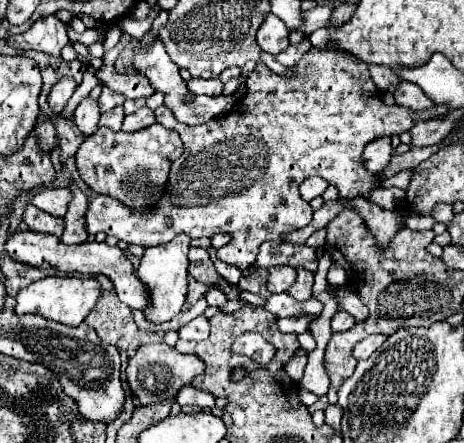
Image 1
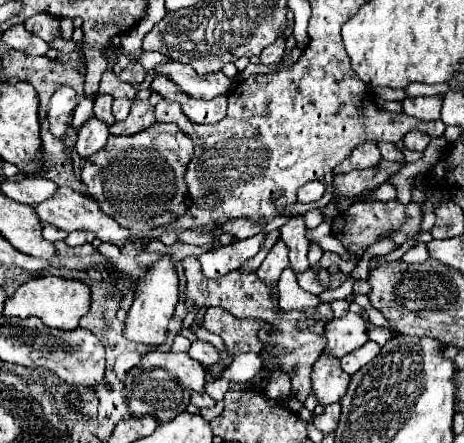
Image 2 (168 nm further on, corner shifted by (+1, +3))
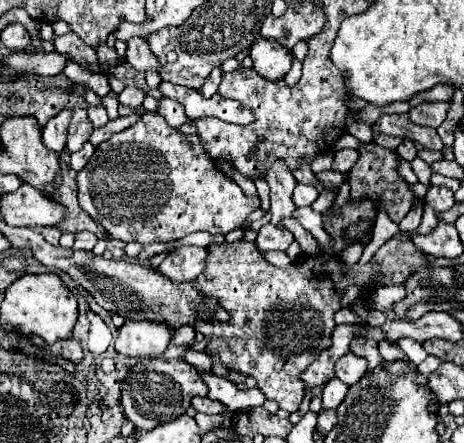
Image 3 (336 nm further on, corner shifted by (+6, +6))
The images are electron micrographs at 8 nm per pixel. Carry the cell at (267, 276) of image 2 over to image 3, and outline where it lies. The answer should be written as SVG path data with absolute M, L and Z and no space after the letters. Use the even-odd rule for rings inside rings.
M265 224L257 234L257 246L263 252L287 250L293 242L293 234L287 228L273 228L273 224Z

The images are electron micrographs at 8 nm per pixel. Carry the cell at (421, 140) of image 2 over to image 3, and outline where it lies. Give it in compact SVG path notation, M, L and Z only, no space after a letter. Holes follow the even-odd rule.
M405 138L405 140L399 144L397 154L399 154L401 158L405 158L405 160L411 162L411 160L415 158L415 154L417 154L417 148L415 148L415 144L413 144L409 138Z

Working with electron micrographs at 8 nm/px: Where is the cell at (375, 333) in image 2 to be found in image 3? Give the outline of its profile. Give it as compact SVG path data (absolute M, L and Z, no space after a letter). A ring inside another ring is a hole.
M389 338L379 340L377 348L379 348L383 360L401 360L401 358L407 358L407 356L403 354L403 350L399 348L399 344L395 344L395 342L389 340Z

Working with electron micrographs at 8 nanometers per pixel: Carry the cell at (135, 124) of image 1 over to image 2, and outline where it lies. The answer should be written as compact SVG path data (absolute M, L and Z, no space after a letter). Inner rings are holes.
M136 99L130 115L124 121L116 121L108 131L110 135L134 135L138 131L144 131L152 123L156 123L156 119L154 119L154 107L150 105L150 101Z

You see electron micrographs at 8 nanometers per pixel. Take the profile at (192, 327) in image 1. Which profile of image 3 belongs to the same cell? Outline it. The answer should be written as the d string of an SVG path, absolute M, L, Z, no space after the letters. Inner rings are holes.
M201 370L201 378L209 388L207 396L211 400L219 400L221 404L229 406L231 412L239 412L241 408L249 408L249 406L263 406L265 402L265 394L261 394L259 388L241 392L233 382L221 376L215 376L211 372L203 372L203 370Z

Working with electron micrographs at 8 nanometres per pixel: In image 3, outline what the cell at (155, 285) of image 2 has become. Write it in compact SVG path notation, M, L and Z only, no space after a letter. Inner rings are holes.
M127 320L119 328L115 350L129 358L155 358L165 352L171 340L165 322Z

